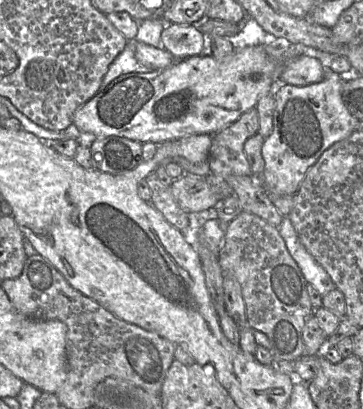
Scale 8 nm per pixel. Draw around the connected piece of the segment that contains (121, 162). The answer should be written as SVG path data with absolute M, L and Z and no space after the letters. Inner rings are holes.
M124 137L96 138L89 147L94 169L120 175L135 169L142 161L142 143Z

